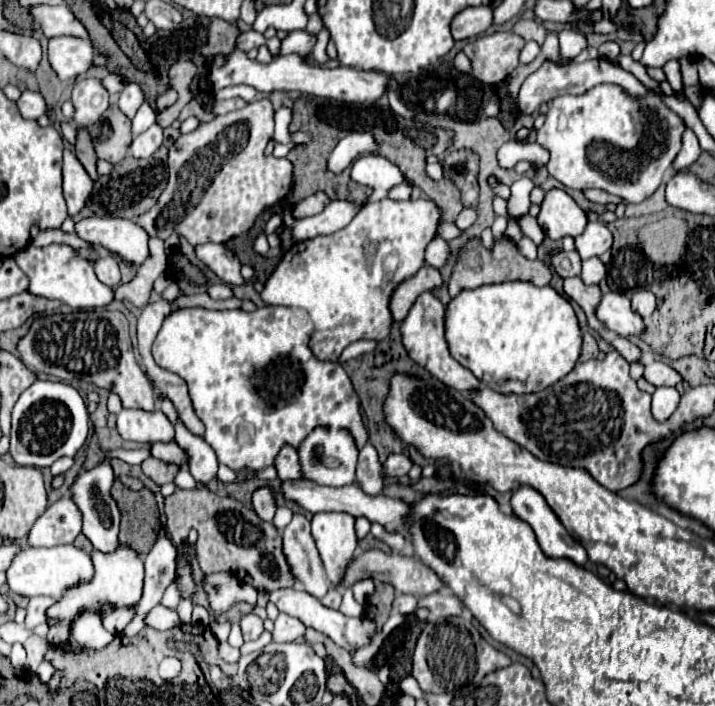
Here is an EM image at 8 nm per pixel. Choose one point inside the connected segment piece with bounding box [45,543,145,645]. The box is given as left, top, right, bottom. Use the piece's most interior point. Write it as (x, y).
(118, 581)

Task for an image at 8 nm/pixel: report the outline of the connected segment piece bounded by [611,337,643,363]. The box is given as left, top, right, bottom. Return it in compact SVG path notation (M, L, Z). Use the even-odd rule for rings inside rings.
M617 337L615 341L611 341L611 345L623 355L623 359L627 363L633 363L633 361L639 361L641 359L641 349L637 345L633 345L629 339L623 339L623 337Z

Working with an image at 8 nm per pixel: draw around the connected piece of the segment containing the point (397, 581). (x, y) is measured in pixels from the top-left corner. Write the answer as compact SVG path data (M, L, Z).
M369 549L369 551L363 551L361 555L353 557L353 563L349 563L349 571L345 571L345 583L341 583L341 587L347 589L355 581L363 581L363 579L377 579L381 583L389 583L395 587L395 591L411 593L417 597L435 593L441 587L445 587L445 583L427 565L423 565L419 559L403 557L399 553L383 553L379 549Z

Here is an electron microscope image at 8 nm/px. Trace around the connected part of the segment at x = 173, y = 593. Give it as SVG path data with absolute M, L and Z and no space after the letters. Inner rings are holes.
M171 585L167 591L165 591L165 595L163 595L163 601L161 601L167 609L177 609L177 605L179 605L179 593L177 593L177 587L175 585Z

